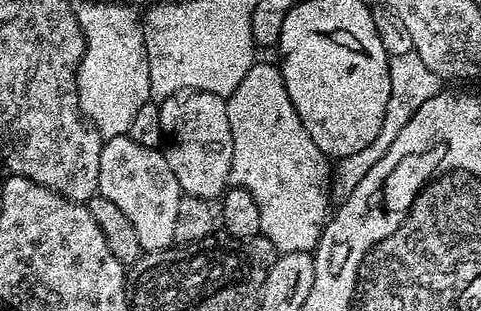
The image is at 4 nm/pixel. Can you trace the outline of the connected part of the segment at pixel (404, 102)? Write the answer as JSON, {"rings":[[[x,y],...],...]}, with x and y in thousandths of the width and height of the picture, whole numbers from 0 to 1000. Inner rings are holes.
{"rings":[[[861,161],[850,170],[815,177],[811,196],[809,338],[800,338],[800,389],[792,389],[792,428],[784,428],[778,453],[759,466],[759,479],[751,479],[751,492],[726,492],[726,505],[707,511],[694,527],[688,624],[699,643],[721,640],[726,621],[734,621],[734,608],[742,608],[742,595],[751,595],[751,576],[759,569],[759,556],[767,556],[767,543],[775,543],[775,531],[784,531],[784,518],[792,518],[792,505],[800,505],[800,492],[809,492],[809,466],[817,466],[825,428],[834,428],[834,415],[842,415],[850,376],[859,376],[859,363],[867,363],[867,350],[875,350],[875,338],[884,338],[884,325],[892,325],[892,312],[913,302],[917,289],[917,257],[909,248],[909,235],[900,235],[900,222],[886,215]]]}

